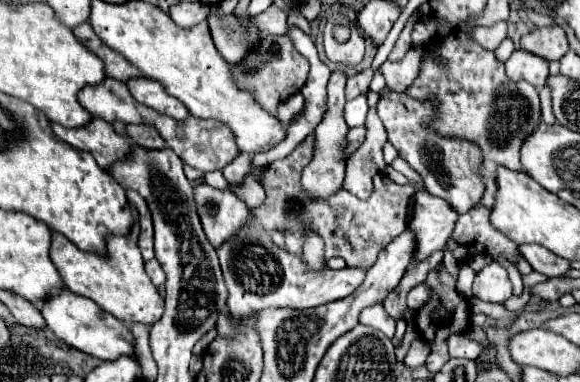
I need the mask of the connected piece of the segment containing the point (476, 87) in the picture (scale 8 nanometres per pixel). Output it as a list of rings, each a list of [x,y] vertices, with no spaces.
[[[461,31],[449,33],[434,55],[423,60],[419,77],[411,87],[407,87],[407,93],[415,99],[437,99],[437,119],[433,119],[435,123],[429,123],[433,133],[445,139],[467,139],[481,147],[483,161],[479,165],[479,173],[485,183],[485,193],[479,203],[493,207],[497,165],[521,171],[519,147],[541,123],[537,89],[527,81],[511,81],[505,73],[505,65],[499,63],[491,51],[477,45]]]

